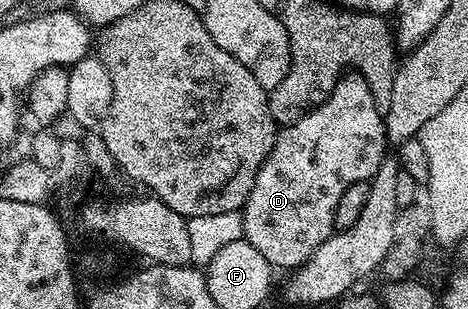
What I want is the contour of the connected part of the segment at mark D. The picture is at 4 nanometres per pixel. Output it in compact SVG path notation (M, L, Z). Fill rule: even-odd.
M347 74L336 79L335 88L326 102L278 129L273 150L265 158L261 170L257 170L253 190L249 190L249 198L241 209L243 239L268 259L272 269L300 268L311 257L313 250L317 250L317 246L321 246L321 242L336 231L335 211L337 202L341 202L341 194L345 194L345 190L357 182L370 181L388 152L383 112L366 79L359 74Z

